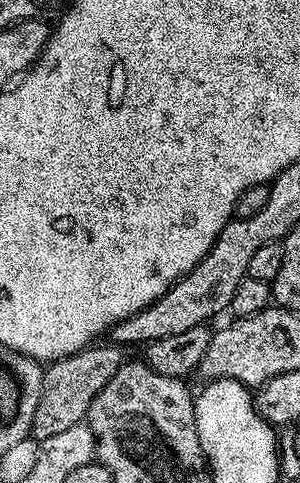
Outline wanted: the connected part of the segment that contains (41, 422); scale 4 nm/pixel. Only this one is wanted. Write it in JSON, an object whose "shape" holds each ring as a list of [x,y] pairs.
{"shape":[[[101,345],[87,346],[77,354],[48,363],[41,379],[41,395],[33,417],[32,437],[44,440],[86,421],[95,396],[103,392],[111,376],[115,376],[115,372],[119,372],[119,368],[127,361],[126,351],[120,345]]]}

